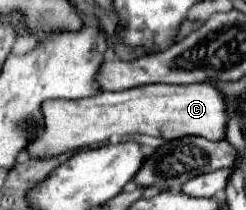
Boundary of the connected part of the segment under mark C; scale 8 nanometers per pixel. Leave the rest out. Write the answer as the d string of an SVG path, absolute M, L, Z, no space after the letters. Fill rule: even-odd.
M211 83L139 85L139 87L125 89L125 91L103 91L95 97L77 99L77 101L53 99L53 101L43 103L43 113L45 113L45 125L37 129L35 139L27 147L31 157L53 157L53 155L61 155L65 151L77 149L77 147L105 143L111 137L119 139L119 137L135 135L135 133L163 137L163 139L179 139L179 137L195 135L195 137L205 137L209 141L221 141L221 139L225 139L225 129L227 129L227 121L229 121L227 107L225 107L225 95Z

